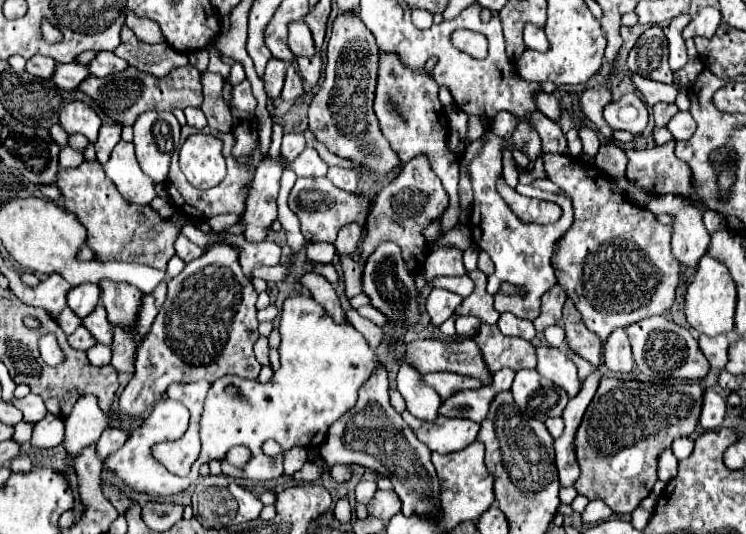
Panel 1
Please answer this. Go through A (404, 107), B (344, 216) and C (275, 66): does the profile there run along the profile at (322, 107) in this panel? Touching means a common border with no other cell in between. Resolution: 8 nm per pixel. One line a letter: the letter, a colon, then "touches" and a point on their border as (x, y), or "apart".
A: touches (377, 117)
B: touches (359, 196)
C: apart

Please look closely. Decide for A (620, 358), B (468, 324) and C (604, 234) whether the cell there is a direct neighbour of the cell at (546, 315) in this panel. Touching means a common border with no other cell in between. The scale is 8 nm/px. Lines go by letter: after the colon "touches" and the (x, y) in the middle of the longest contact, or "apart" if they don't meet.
A: apart
B: apart
C: touches (563, 289)

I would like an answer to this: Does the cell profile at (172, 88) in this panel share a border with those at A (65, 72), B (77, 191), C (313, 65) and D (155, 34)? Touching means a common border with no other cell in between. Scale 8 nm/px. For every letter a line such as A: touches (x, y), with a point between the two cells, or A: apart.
A: touches (83, 80)
B: apart
C: apart
D: apart

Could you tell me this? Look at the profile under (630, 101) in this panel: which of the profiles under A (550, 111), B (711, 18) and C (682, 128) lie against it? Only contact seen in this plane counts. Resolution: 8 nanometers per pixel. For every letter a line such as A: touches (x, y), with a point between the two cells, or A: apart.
A: apart
B: apart
C: apart

